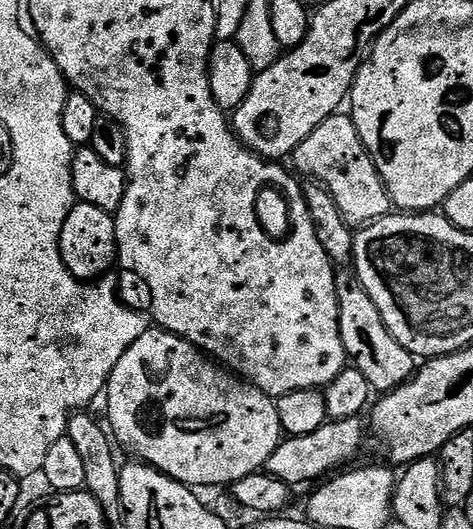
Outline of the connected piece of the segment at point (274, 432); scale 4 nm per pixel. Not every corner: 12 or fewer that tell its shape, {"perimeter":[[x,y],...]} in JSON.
{"perimeter":[[169,331],[108,378],[113,440],[193,489],[242,481],[276,405]]}

